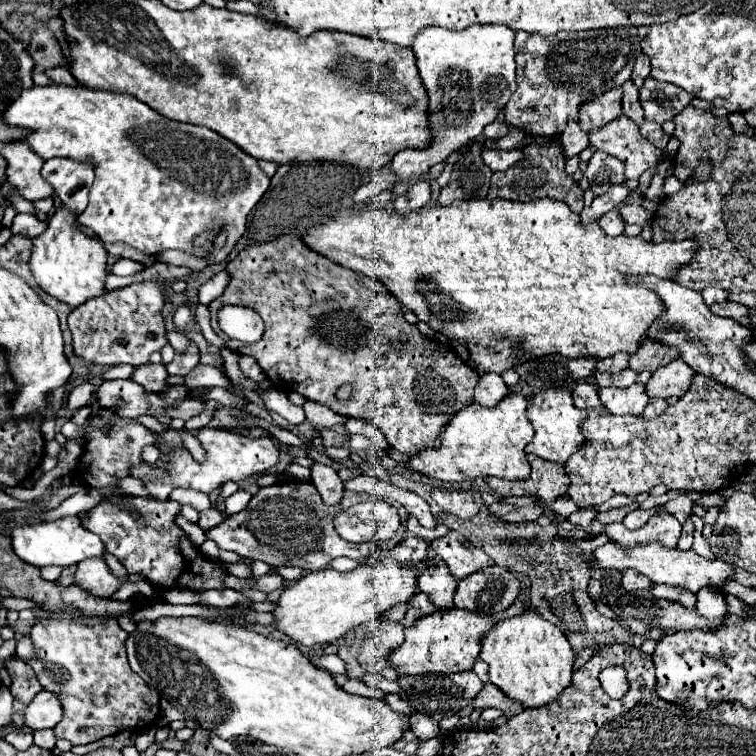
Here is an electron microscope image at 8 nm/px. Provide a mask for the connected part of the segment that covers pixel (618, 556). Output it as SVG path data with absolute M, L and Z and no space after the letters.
M608 541L590 555L590 565L600 571L624 571L628 567L646 575L652 583L666 583L672 587L682 587L692 593L702 587L718 587L724 579L732 577L732 565L726 561L710 561L700 557L696 551L680 551L676 547L664 547L662 543L640 543L638 547L622 547L616 541Z

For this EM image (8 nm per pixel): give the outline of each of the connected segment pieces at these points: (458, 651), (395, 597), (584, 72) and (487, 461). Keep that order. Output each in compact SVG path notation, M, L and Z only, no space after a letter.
M456 607L434 611L414 621L406 627L406 639L388 655L388 663L402 675L422 675L422 673L458 673L472 669L480 653L480 637L492 627L492 619L480 615L468 615Z
M382 559L376 565L362 563L354 571L346 573L340 573L332 567L308 573L296 583L288 585L278 597L276 609L272 611L274 627L298 645L332 643L368 619L384 619L384 611L388 611L400 601L410 599L418 589L418 571L422 571L424 567L426 561L414 567L400 567L394 559Z
M636 27L582 31L564 39L520 39L516 33L516 79L518 87L504 107L506 121L526 133L562 133L568 119L578 119L578 105L602 95L610 87L620 87L630 79L640 49Z
M508 393L496 407L482 407L478 403L466 405L444 425L440 447L422 447L416 455L408 455L410 467L450 483L490 475L508 481L526 479L530 475L530 465L524 447L532 441L532 425L526 419L526 405L528 401L520 393Z

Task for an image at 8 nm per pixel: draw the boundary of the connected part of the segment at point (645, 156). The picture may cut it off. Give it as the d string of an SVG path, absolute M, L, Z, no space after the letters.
M620 115L612 123L590 131L588 137L594 149L604 151L624 163L626 179L638 179L662 157L662 151L644 139L638 125L626 115Z

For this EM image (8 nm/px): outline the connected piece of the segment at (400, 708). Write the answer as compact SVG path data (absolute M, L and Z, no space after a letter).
M386 695L386 703L396 711L396 713L400 713L400 715L412 715L414 711L412 711L412 707L410 707L410 703L404 699L404 697L400 697L400 695Z

